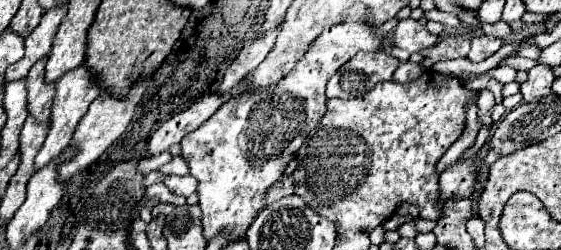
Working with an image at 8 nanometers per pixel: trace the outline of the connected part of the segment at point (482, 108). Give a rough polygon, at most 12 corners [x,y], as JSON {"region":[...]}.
{"region":[[482,90],[478,98],[480,124],[490,126],[492,118],[488,116],[494,106],[494,94]]}

